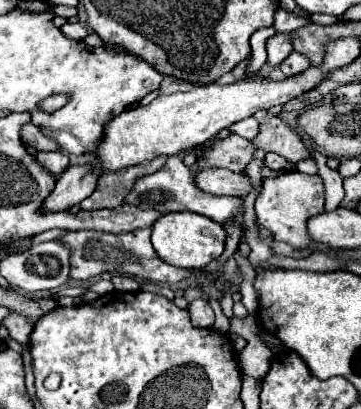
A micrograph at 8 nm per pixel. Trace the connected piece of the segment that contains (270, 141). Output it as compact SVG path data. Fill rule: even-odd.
M257 111L253 117L259 121L259 135L253 139L257 149L265 153L269 151L277 153L293 165L313 157L299 139L299 135L293 133L293 129L289 129L281 119L277 119L277 115L269 115L267 111Z

